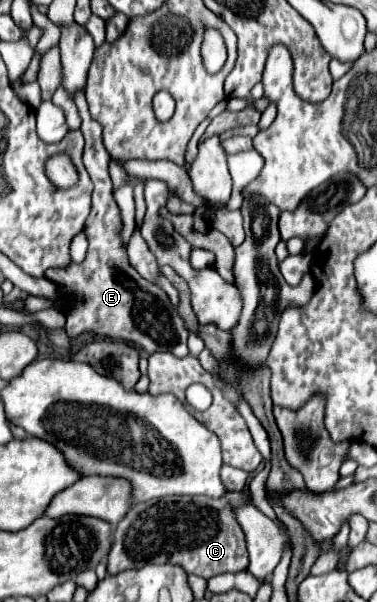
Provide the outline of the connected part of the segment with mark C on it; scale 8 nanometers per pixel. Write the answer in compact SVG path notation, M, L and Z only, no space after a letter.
M227 493L223 499L207 499L207 497L163 497L145 503L133 505L133 509L119 521L113 533L113 547L109 551L107 573L117 575L127 569L141 569L147 563L167 563L173 561L181 565L187 573L199 577L213 577L219 573L239 573L245 571L249 565L249 555L245 547L245 535L235 521L233 509L245 501L245 493Z

